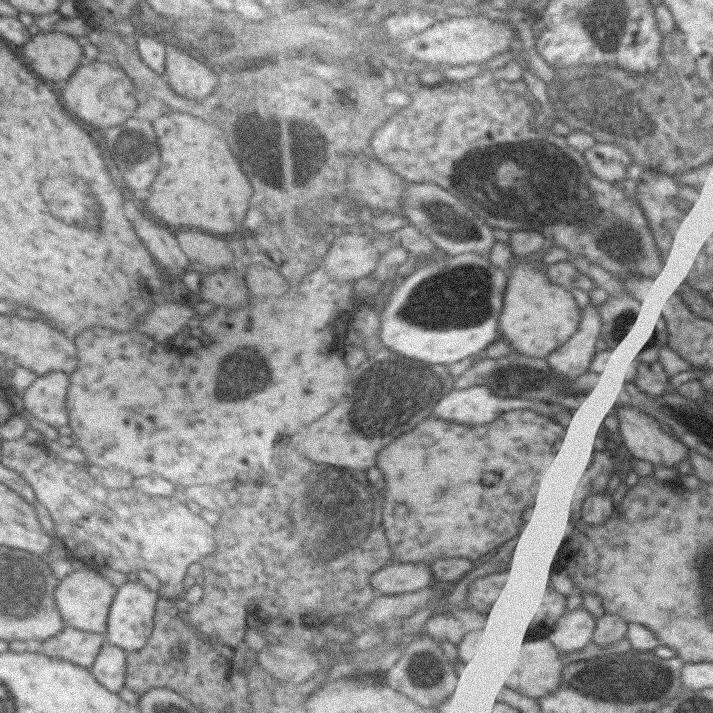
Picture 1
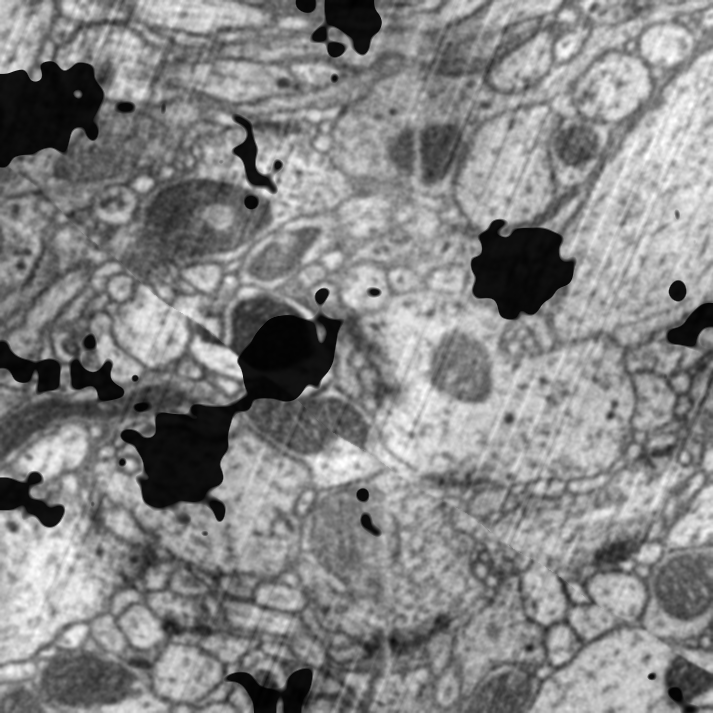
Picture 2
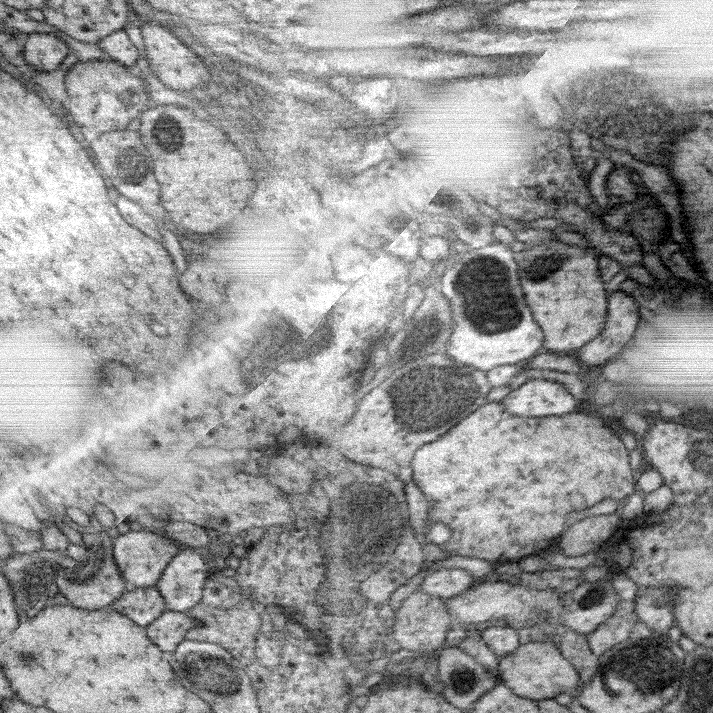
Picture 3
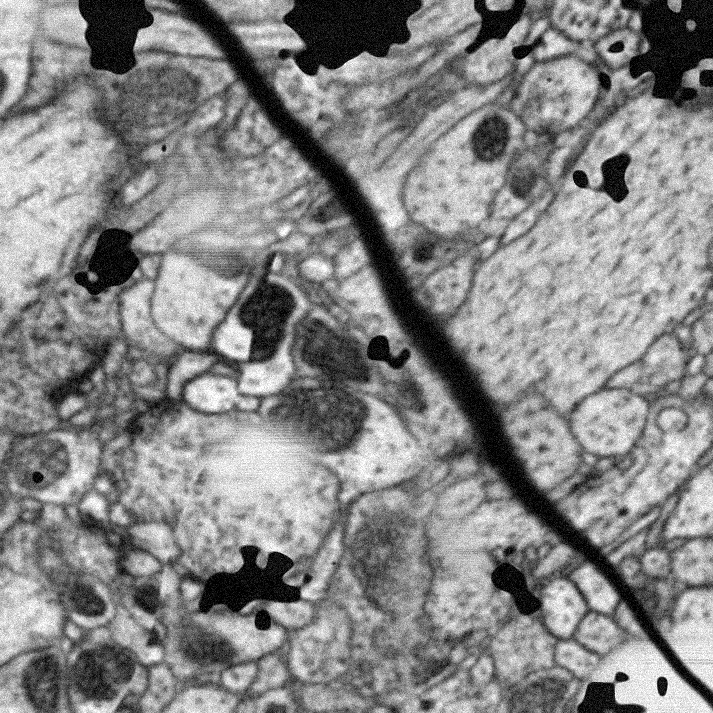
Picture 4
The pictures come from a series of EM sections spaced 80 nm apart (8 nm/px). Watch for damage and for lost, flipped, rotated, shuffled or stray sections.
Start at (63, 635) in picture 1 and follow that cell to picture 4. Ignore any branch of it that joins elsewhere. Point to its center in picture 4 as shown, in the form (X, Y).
(600, 634)

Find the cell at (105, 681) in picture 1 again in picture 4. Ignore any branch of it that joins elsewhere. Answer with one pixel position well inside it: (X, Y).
(579, 661)

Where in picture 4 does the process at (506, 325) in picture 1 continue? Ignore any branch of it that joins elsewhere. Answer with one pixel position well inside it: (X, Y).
(198, 279)

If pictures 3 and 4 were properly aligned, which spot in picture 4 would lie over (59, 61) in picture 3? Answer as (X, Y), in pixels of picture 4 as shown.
(610, 60)

